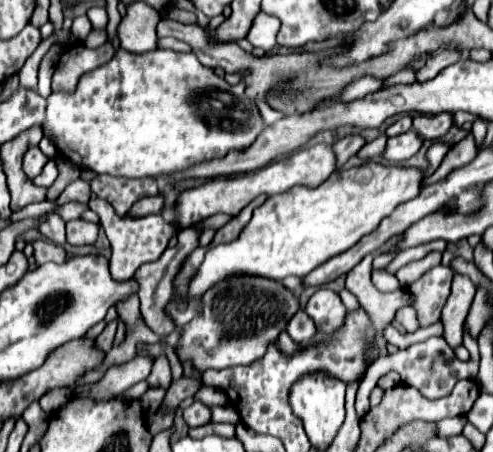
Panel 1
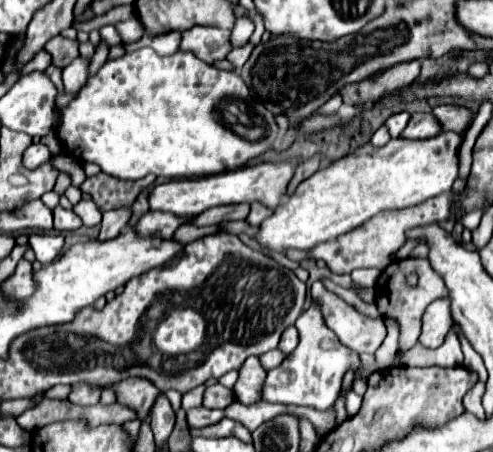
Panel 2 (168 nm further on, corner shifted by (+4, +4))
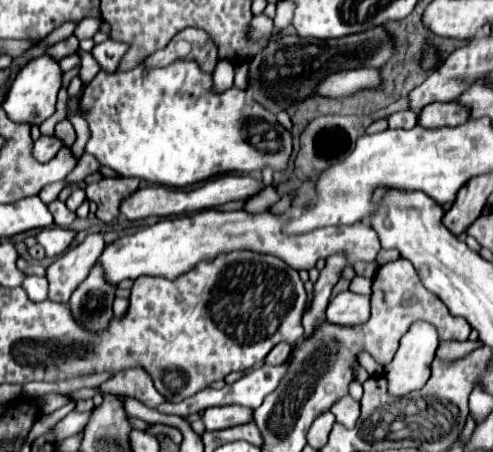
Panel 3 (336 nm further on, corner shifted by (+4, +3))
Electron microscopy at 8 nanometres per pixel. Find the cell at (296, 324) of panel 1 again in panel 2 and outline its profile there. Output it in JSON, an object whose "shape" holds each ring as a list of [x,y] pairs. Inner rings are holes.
{"shape":[[[290,326],[282,334],[280,344],[278,344],[278,350],[284,352],[284,354],[290,354],[296,346],[298,346],[298,330],[296,330],[296,326]]]}

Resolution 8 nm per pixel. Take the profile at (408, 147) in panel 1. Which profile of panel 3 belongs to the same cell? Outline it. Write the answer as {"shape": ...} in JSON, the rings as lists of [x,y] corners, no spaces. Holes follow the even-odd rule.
{"shape":[[[430,103],[418,113],[418,125],[426,129],[456,127],[466,121],[466,113],[454,103]]]}

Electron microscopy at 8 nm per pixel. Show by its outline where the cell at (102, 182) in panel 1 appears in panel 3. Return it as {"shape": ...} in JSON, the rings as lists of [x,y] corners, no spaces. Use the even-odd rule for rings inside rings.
{"shape":[[[102,177],[96,183],[86,185],[88,201],[98,205],[96,217],[100,221],[114,221],[120,215],[120,203],[130,197],[140,185],[140,179],[124,179],[124,177]]]}

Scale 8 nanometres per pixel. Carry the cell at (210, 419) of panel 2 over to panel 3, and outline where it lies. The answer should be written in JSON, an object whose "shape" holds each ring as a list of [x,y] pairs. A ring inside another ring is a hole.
{"shape":[[[226,405],[226,407],[210,407],[202,413],[202,423],[206,431],[218,431],[226,427],[234,427],[240,423],[252,421],[252,409],[238,407],[238,405]]]}

